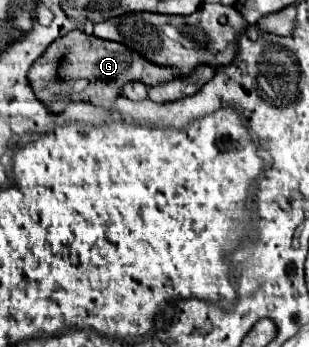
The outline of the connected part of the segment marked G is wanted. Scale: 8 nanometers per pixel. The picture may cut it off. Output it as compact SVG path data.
M81 30L69 32L69 36L61 36L55 40L45 54L41 54L35 64L27 72L27 80L37 96L49 112L61 114L65 104L69 102L91 102L101 108L111 108L113 102L123 94L123 86L127 82L143 82L145 86L167 84L177 76L171 68L161 68L149 64L145 58L137 56L123 44L101 40L97 36L87 36Z

